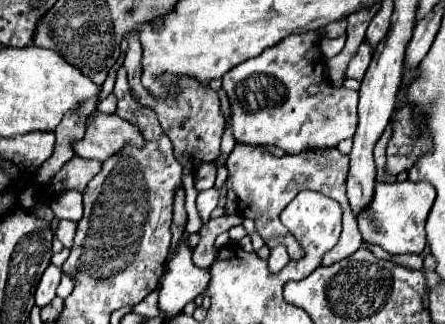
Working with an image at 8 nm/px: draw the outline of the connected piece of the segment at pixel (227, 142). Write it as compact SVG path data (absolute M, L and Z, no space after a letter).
M226 125L226 131L224 131L224 137L222 137L222 149L220 149L220 157L218 159L226 159L230 155L230 151L234 149L236 141L232 139L232 127Z

